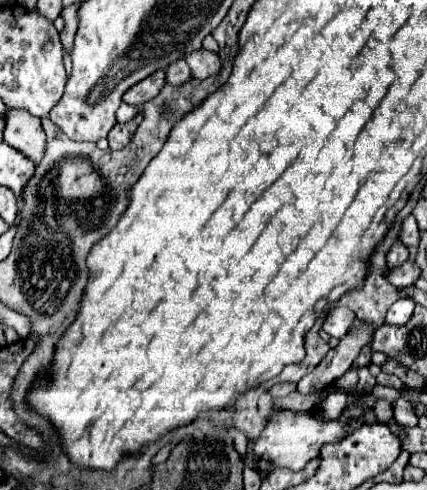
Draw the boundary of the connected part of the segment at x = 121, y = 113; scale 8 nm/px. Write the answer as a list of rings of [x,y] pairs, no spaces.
[[[123,102],[123,104],[117,108],[115,118],[117,118],[117,122],[119,122],[119,124],[125,124],[125,122],[129,122],[137,112],[139,112],[139,108],[129,106],[129,104],[125,104],[125,102]]]

